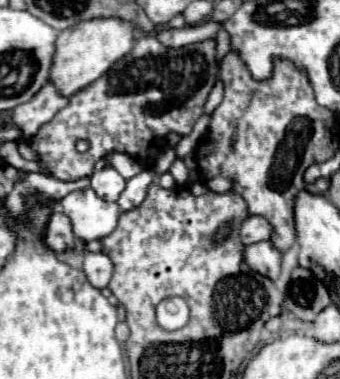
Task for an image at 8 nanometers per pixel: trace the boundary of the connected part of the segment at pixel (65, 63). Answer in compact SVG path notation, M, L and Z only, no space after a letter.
M91 18L63 30L57 38L55 64L51 68L51 82L63 96L73 96L77 90L89 86L103 76L119 58L129 54L135 46L135 26L121 18Z

